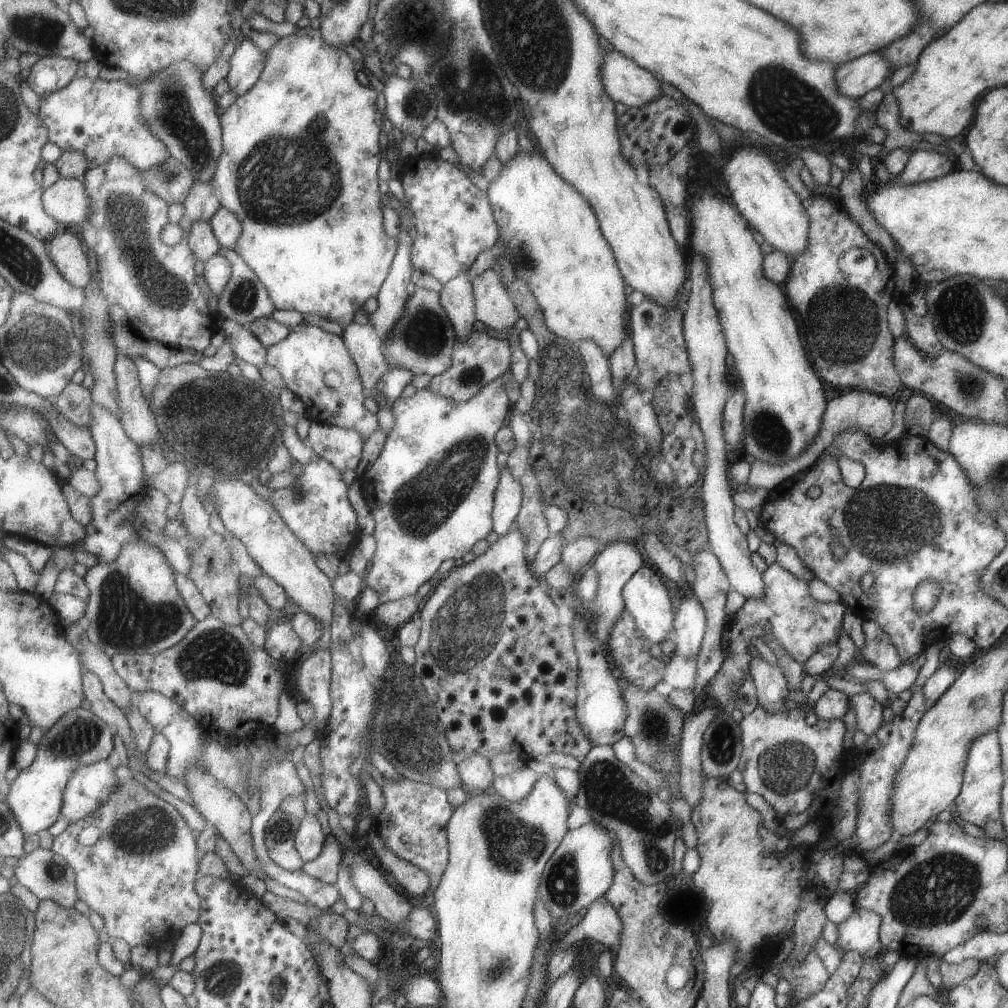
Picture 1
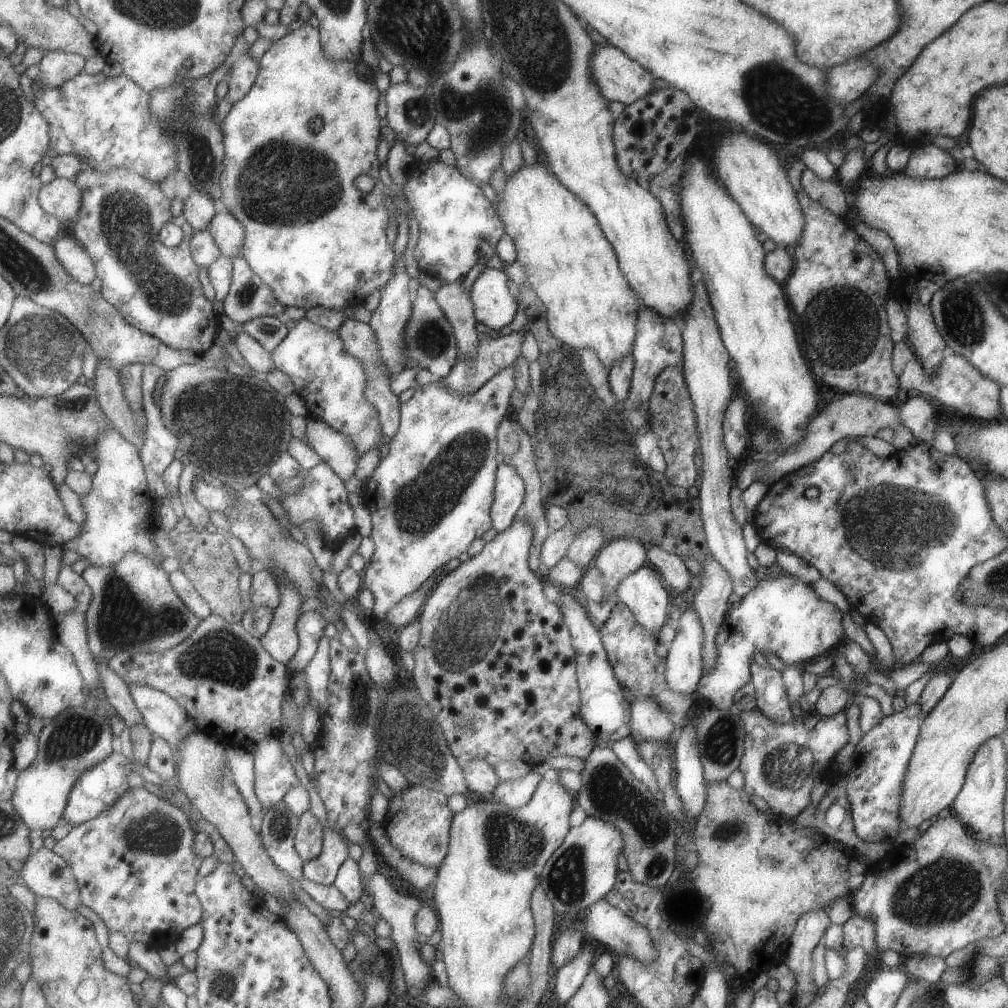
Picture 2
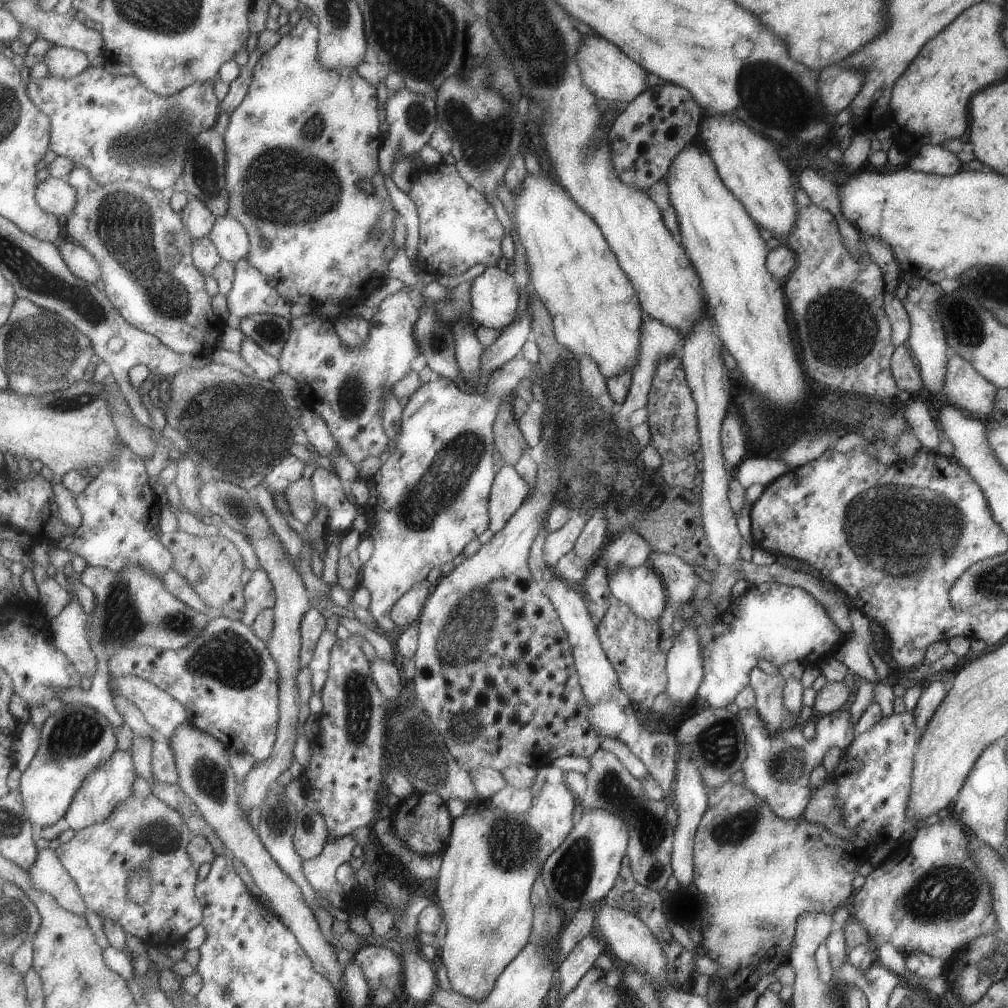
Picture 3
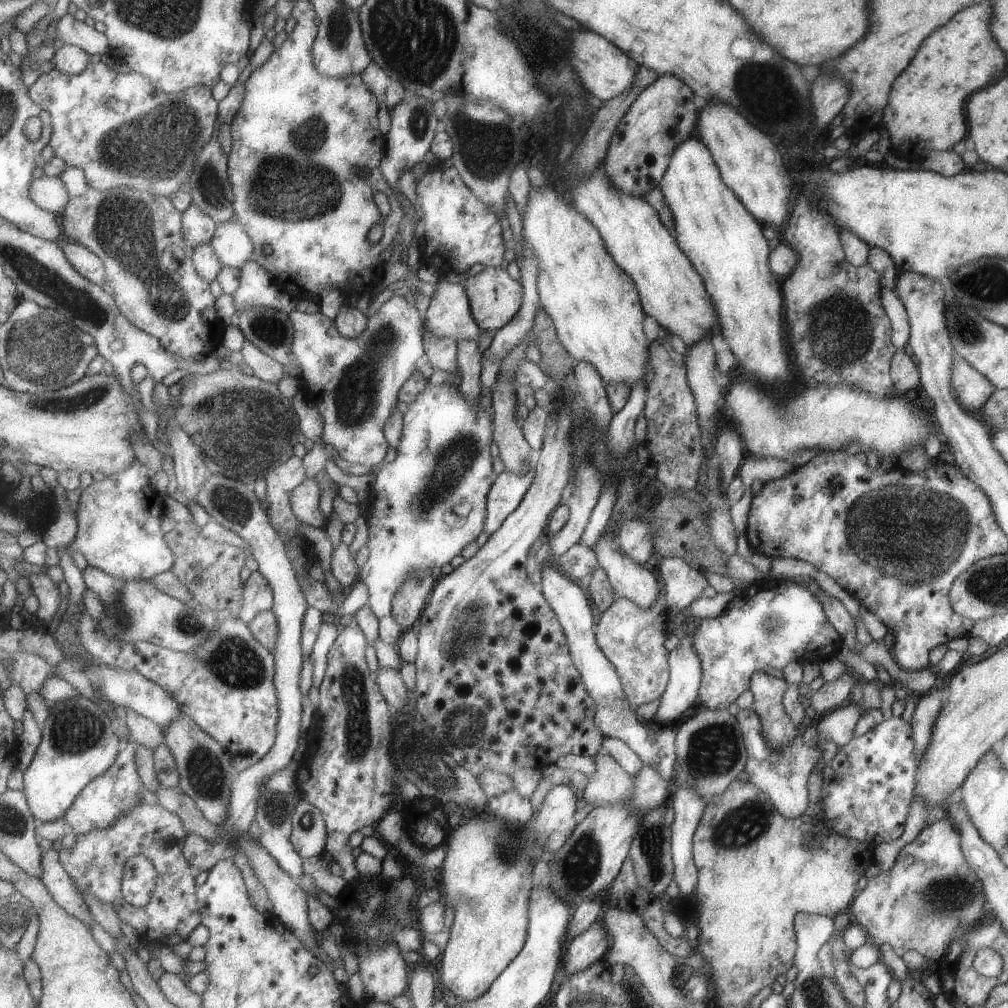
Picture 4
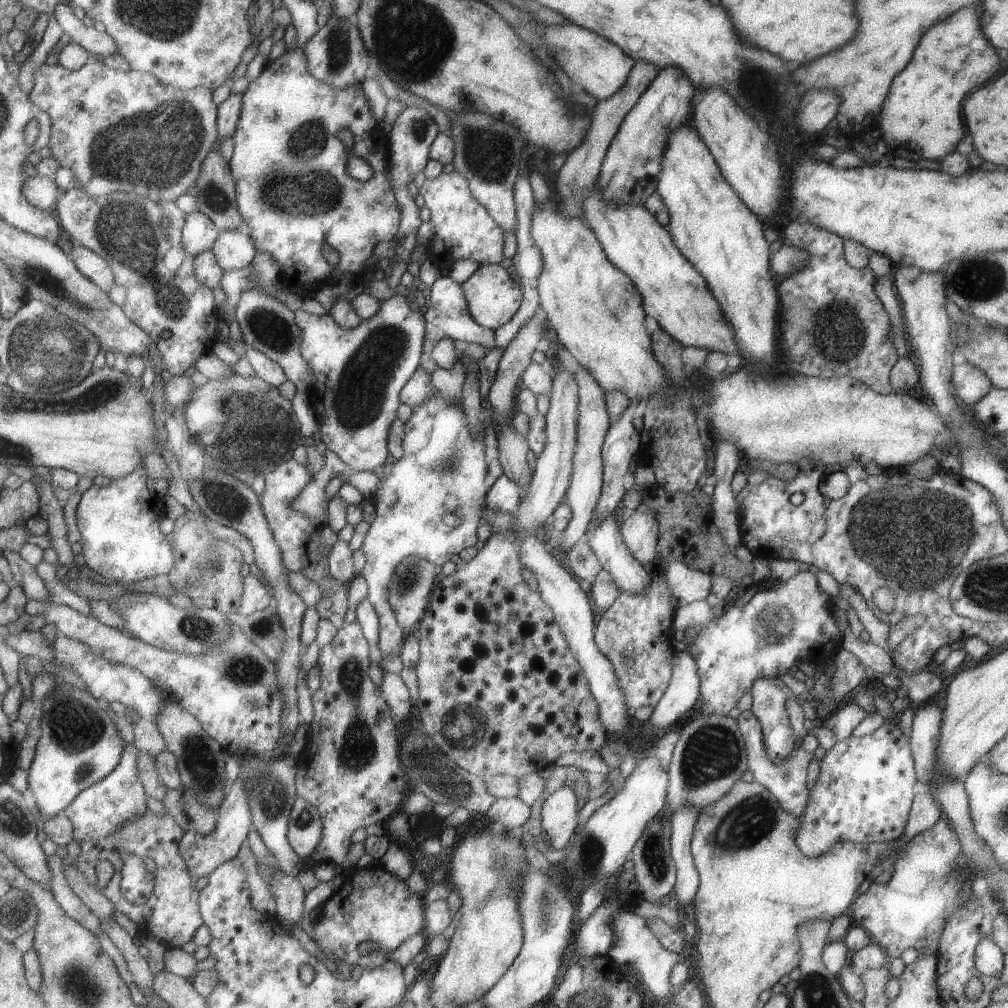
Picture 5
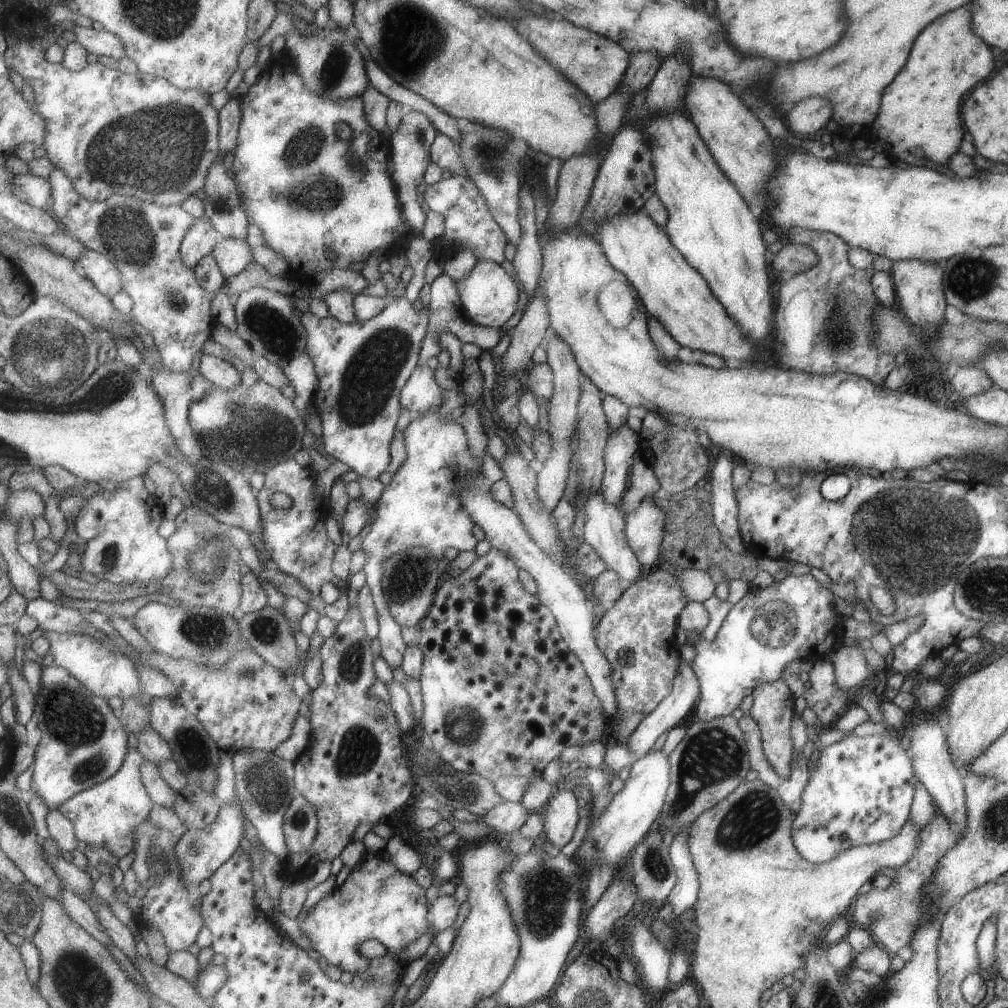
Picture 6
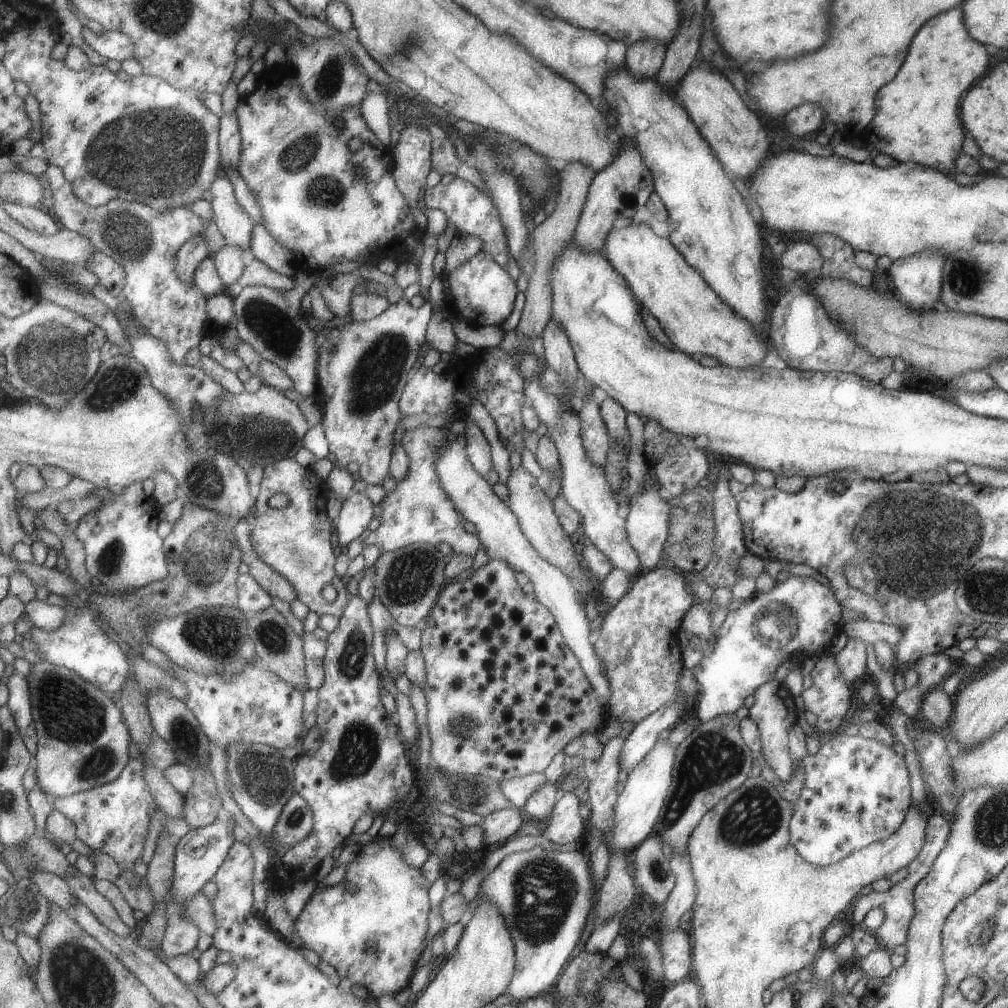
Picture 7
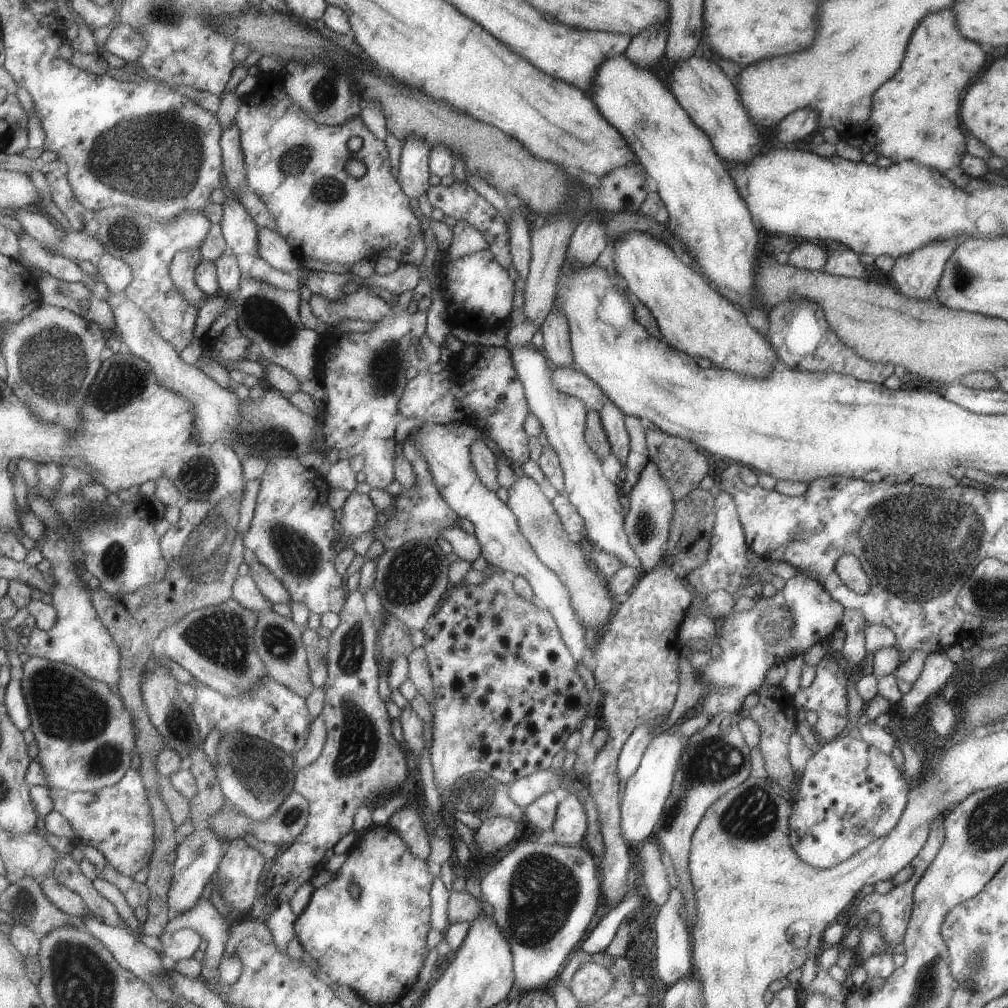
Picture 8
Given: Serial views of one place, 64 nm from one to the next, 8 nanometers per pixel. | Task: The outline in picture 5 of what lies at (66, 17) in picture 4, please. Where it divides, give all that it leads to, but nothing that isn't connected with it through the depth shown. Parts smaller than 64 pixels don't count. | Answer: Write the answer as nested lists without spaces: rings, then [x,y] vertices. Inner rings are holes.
[[[72,5],[57,6],[54,9],[57,22],[63,29],[63,35],[69,42],[84,46],[91,54],[103,57],[120,54],[114,38],[105,30],[93,28],[87,19],[79,19],[73,12]]]

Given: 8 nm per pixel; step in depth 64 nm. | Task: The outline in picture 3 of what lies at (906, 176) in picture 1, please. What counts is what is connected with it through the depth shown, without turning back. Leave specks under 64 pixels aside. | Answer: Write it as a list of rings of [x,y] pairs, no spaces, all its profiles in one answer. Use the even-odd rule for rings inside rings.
[[[939,145],[921,146],[917,156],[904,163],[914,171],[939,176],[951,176],[964,167],[956,154]]]

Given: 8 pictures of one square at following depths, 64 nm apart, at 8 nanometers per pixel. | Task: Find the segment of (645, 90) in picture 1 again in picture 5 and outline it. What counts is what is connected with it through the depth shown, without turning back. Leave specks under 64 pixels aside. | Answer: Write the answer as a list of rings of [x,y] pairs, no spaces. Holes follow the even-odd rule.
[[[561,24],[549,26],[547,42],[551,48],[557,44],[557,60],[559,65],[572,82],[581,86],[582,90],[597,100],[605,100],[627,82],[628,72],[633,68],[634,60],[609,40],[577,28],[575,24]]]

